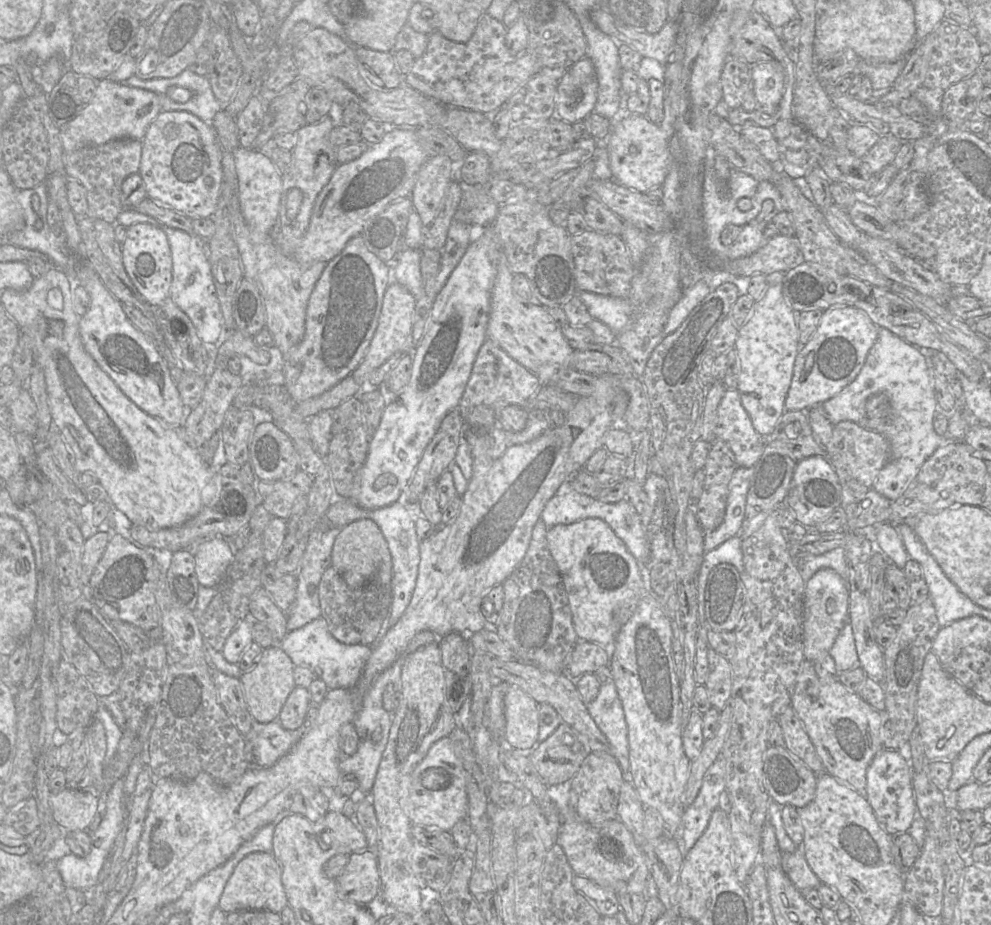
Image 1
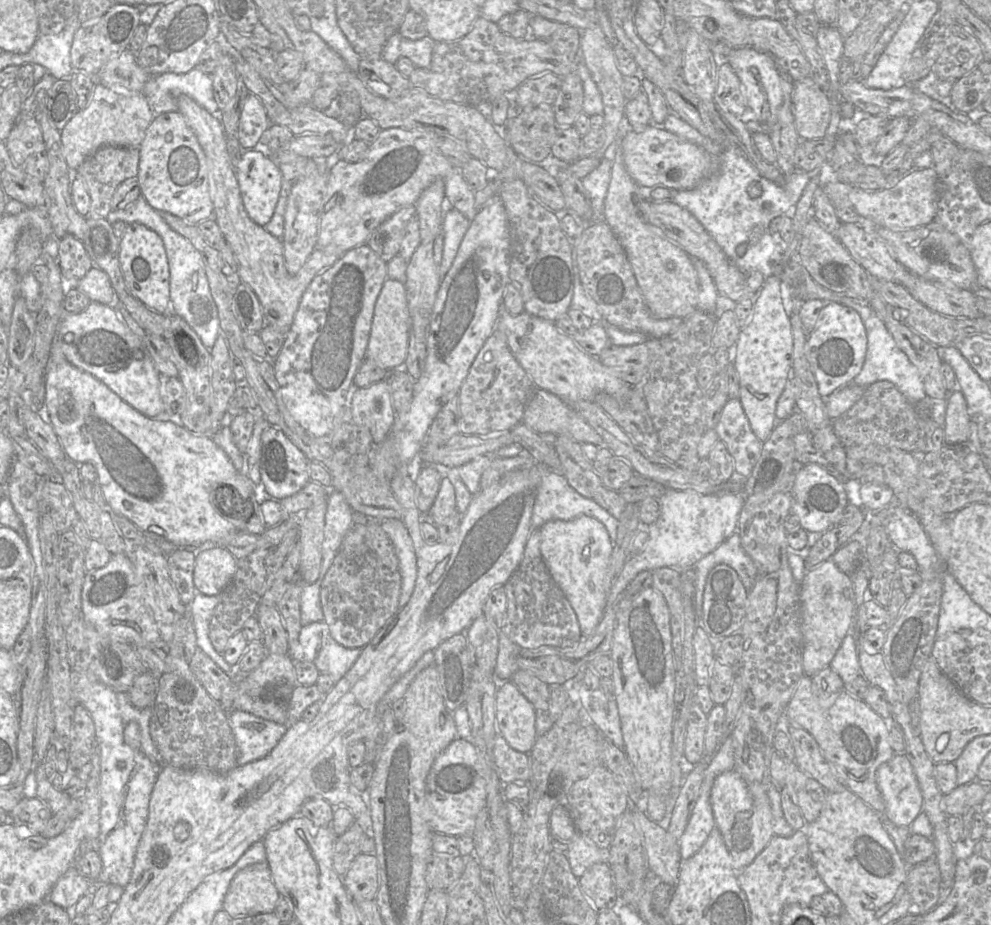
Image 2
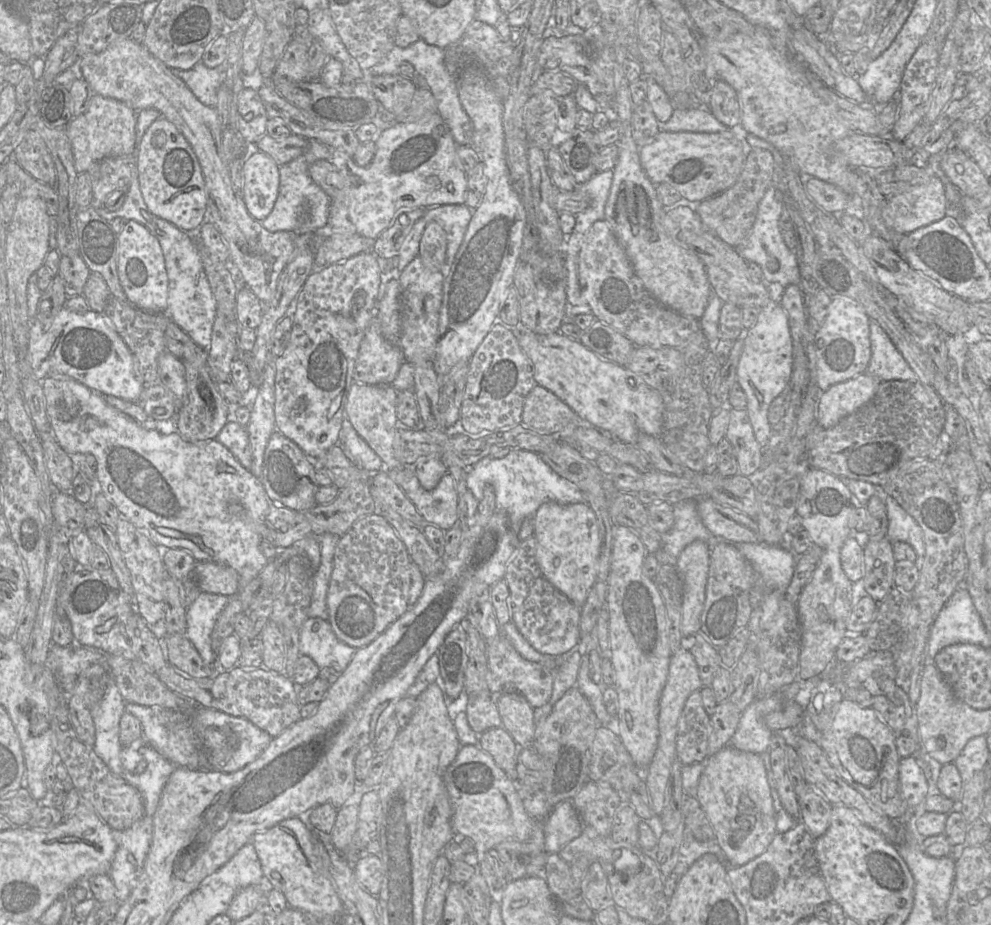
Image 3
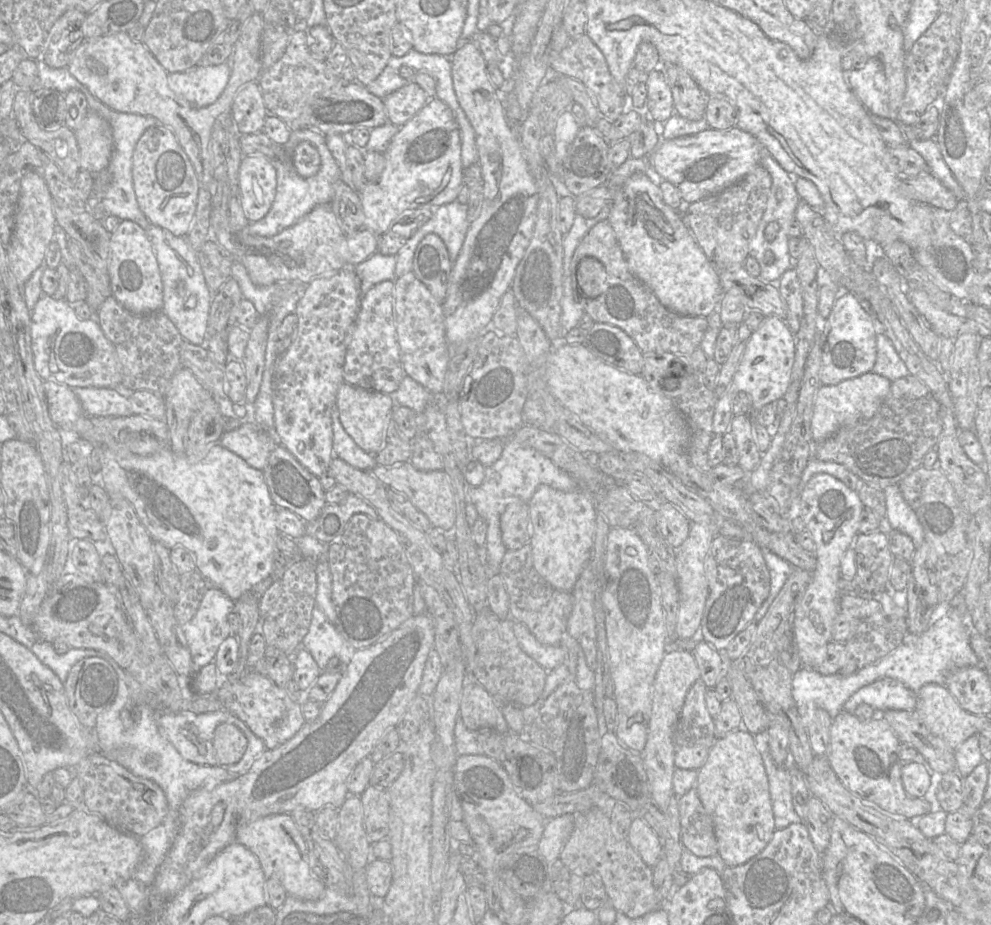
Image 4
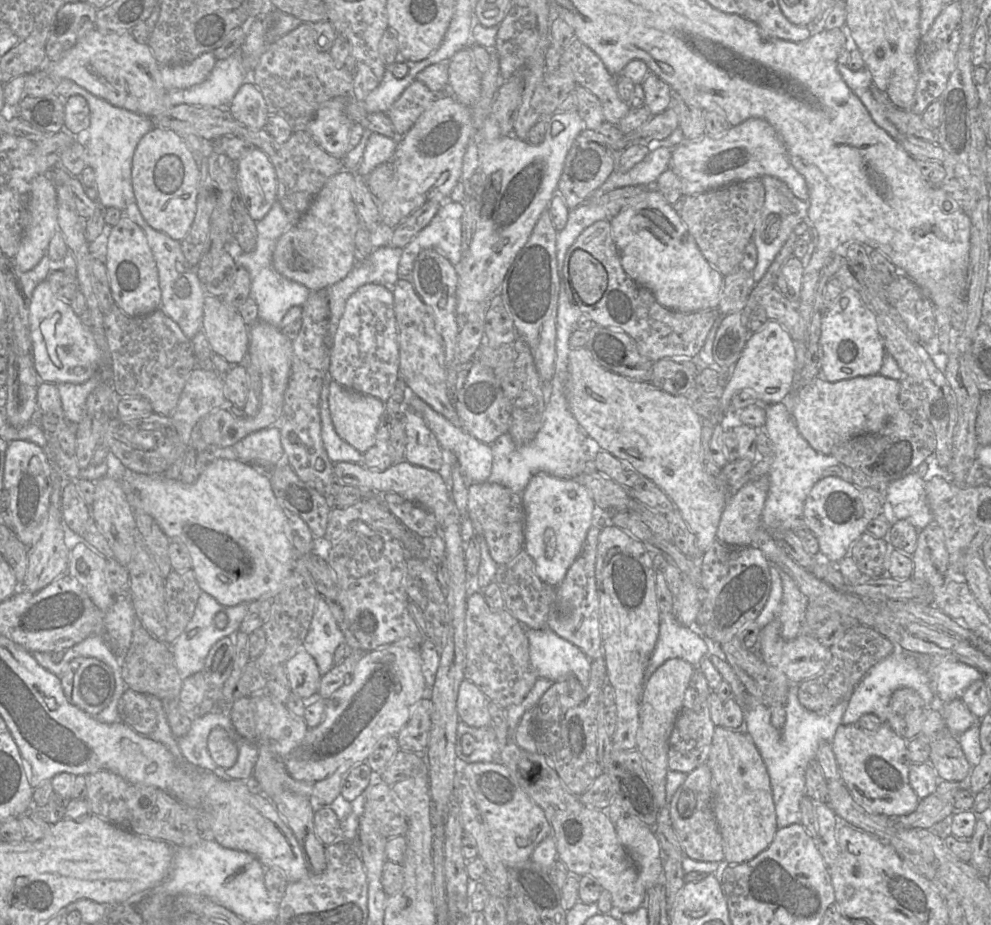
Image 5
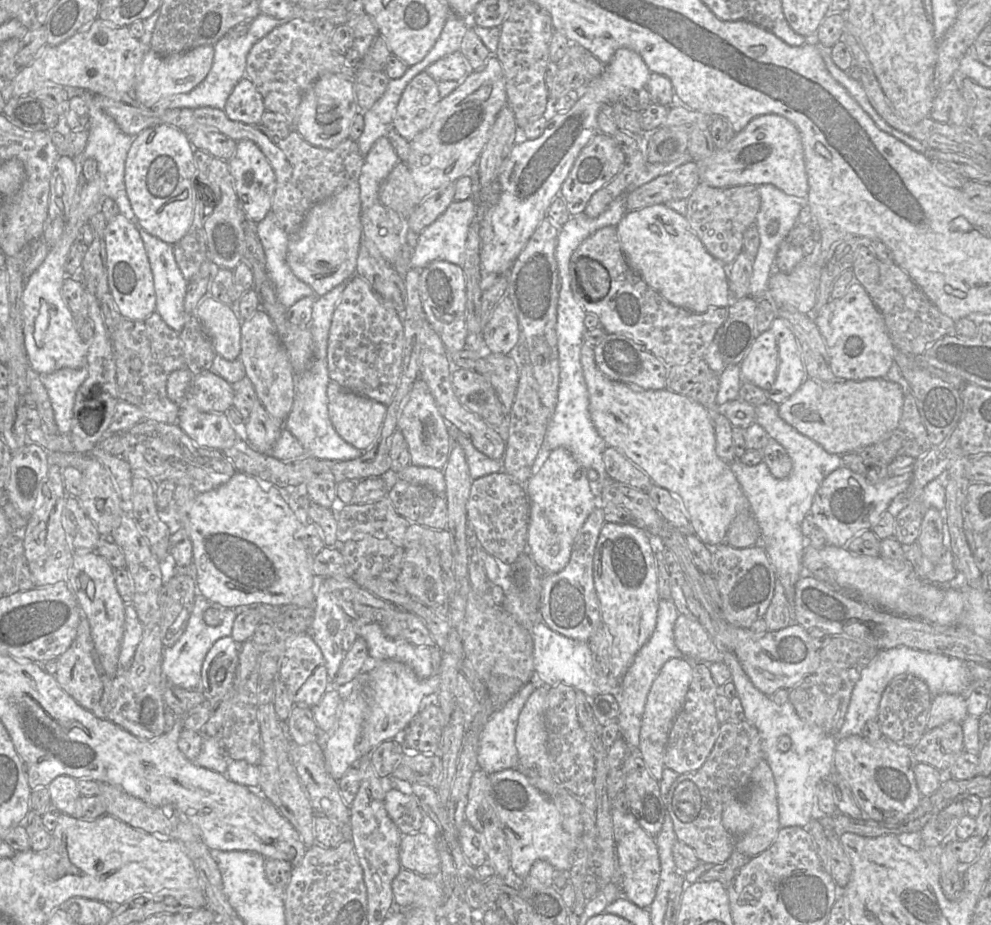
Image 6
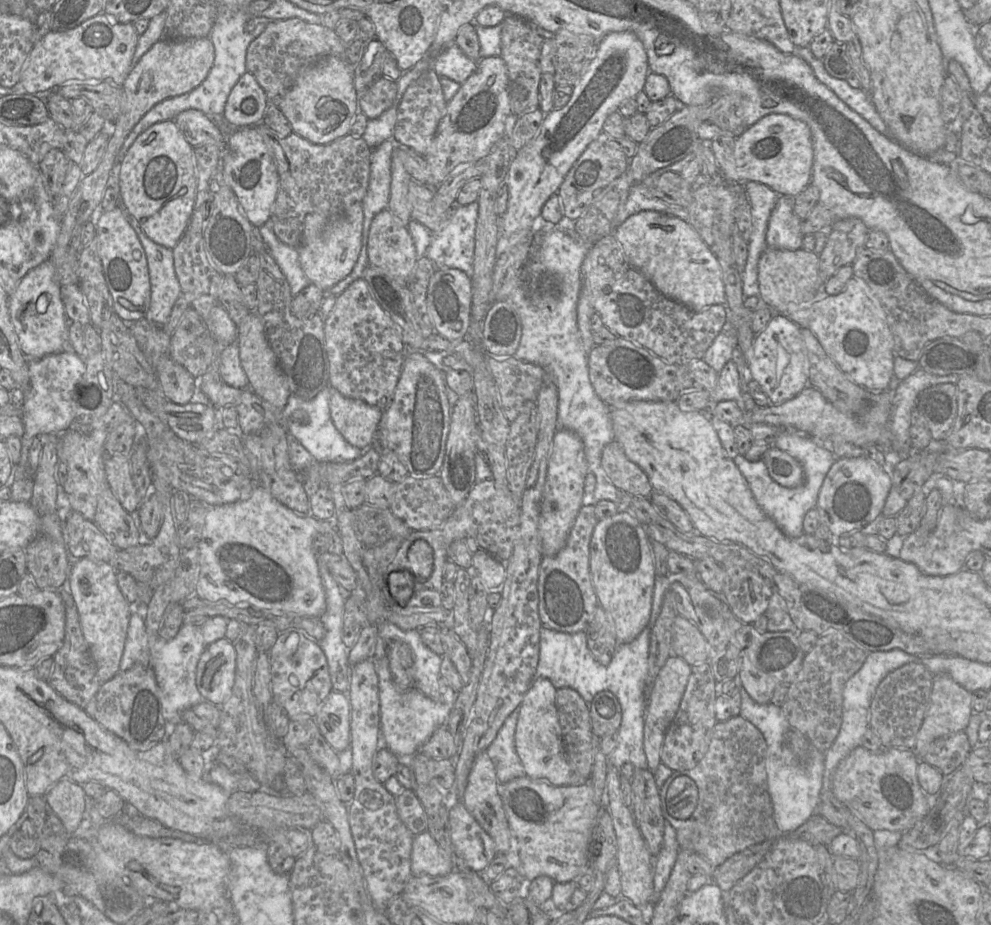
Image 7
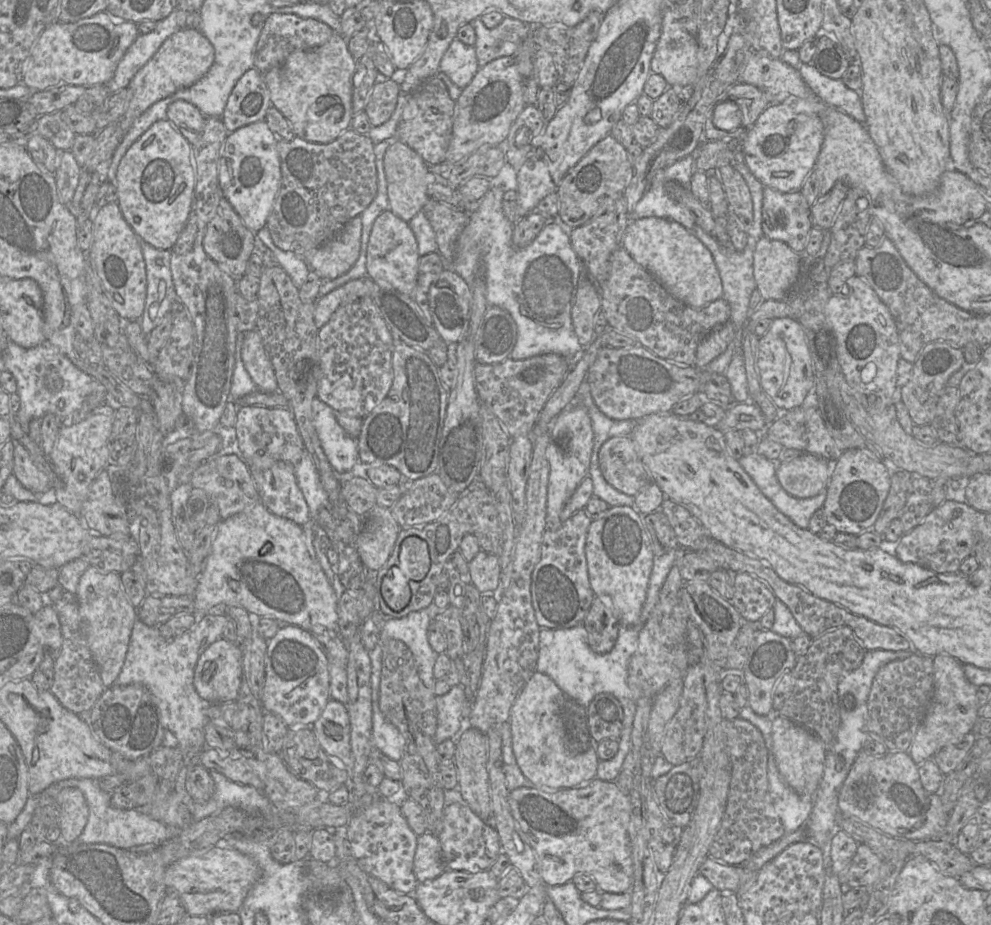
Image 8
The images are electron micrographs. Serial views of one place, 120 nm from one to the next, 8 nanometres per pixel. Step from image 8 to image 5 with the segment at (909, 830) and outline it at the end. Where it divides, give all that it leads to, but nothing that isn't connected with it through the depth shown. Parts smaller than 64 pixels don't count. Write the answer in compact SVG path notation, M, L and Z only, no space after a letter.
M886 723L874 731L861 729L858 724L840 724L831 742L842 782L847 786L854 800L870 813L898 817L914 812L920 799L909 783L911 762L907 756L907 741Z

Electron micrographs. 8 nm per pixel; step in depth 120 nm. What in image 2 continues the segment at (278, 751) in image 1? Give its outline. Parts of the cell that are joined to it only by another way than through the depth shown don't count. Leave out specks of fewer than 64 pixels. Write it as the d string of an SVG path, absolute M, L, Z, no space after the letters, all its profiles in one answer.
M240 710L227 712L237 747L238 766L267 756L287 731L288 724L278 724Z

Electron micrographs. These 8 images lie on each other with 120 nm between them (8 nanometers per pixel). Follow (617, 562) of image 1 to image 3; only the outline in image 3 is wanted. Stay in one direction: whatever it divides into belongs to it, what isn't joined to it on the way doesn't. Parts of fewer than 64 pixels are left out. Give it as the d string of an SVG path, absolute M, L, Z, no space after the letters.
M543 503L533 517L536 562L544 577L575 606L581 608L597 581L601 534L588 503Z

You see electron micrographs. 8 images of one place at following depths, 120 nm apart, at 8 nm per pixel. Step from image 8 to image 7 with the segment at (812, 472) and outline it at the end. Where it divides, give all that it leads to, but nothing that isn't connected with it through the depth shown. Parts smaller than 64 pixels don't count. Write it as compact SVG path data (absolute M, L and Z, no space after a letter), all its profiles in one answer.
M771 447L765 454L770 477L779 485L795 488L804 482L804 470L801 463L786 451Z

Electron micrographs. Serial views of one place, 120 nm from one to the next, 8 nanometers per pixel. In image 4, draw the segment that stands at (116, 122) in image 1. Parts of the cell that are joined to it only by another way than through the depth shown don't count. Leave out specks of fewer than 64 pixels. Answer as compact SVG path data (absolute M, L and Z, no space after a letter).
M89 110L82 126L74 134L80 151L80 170L96 174L106 169L113 149L110 124Z

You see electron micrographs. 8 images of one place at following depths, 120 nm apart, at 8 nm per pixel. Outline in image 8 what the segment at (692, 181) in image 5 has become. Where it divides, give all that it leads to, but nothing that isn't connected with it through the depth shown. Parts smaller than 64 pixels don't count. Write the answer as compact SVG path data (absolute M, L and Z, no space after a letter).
M789 97L783 103L768 106L742 138L742 152L750 172L764 185L783 193L801 191L810 172L815 168L824 141L824 125L812 112L812 103Z

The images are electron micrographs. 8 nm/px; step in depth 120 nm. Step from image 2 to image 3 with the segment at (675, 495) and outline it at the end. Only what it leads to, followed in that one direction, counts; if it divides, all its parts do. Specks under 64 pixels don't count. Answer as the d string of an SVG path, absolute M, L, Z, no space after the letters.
M696 500L682 501L673 505L674 524L666 533L661 534L662 547L654 555L659 563L676 566L681 552L695 540L714 545L718 540L703 524Z

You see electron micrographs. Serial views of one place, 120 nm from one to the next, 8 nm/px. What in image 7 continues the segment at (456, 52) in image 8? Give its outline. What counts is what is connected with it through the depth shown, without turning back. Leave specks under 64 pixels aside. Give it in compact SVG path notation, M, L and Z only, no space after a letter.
M455 42L444 48L432 63L432 69L439 77L447 77L461 85L475 72L477 66L478 62L466 56Z

